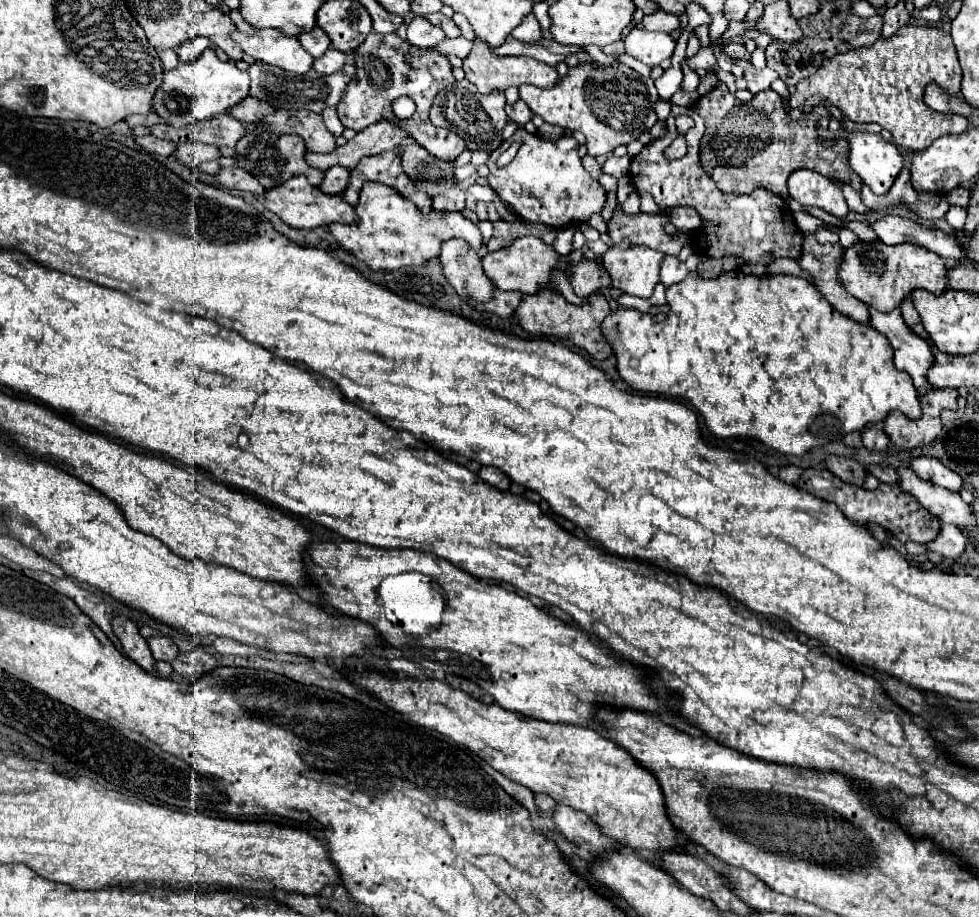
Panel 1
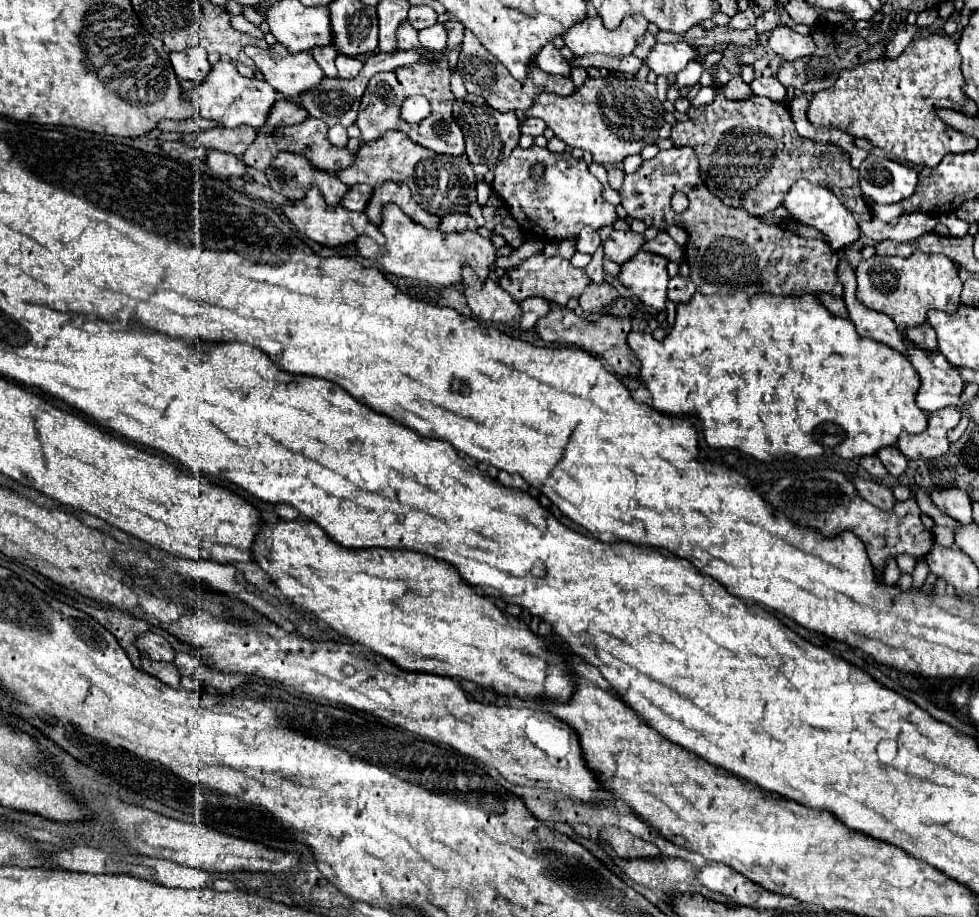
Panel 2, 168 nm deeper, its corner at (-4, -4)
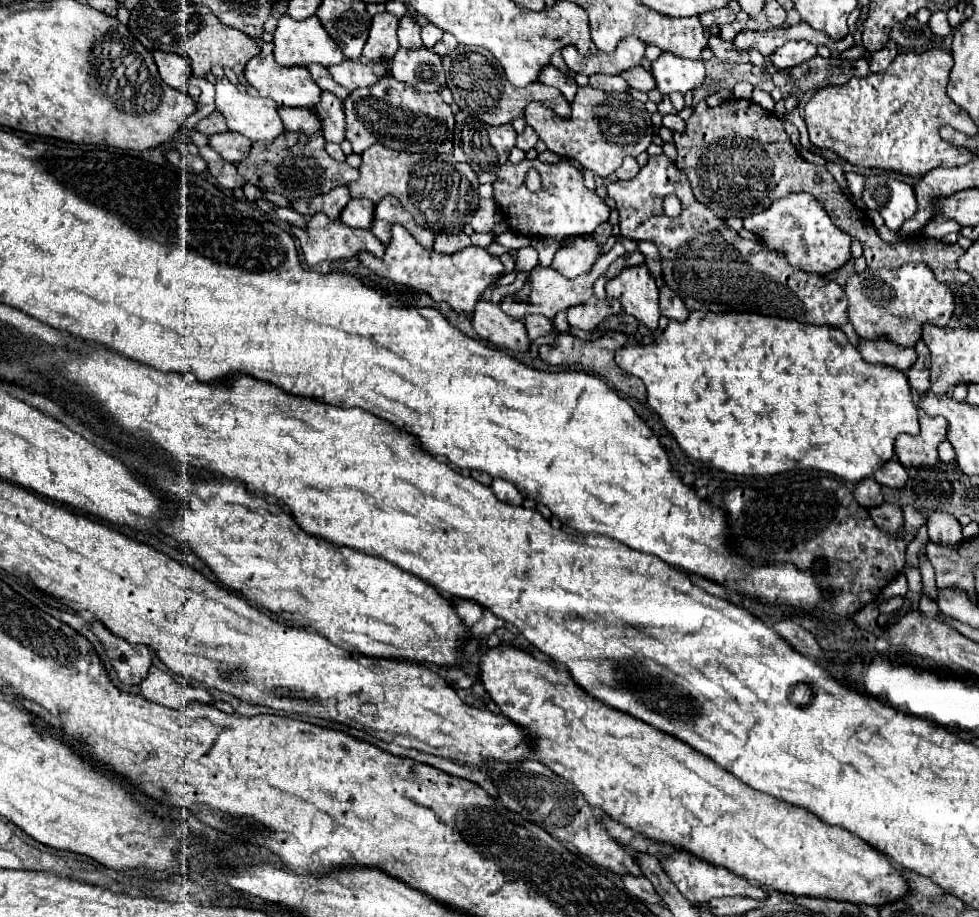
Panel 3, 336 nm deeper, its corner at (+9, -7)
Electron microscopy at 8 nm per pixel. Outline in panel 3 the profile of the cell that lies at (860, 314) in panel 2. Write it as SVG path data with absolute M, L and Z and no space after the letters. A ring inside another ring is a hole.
M878 336L876 340L862 340L858 342L858 350L862 352L862 358L872 360L872 364L886 364L892 368L898 368L906 372L910 364L916 360L914 348L904 348L892 342L886 336Z

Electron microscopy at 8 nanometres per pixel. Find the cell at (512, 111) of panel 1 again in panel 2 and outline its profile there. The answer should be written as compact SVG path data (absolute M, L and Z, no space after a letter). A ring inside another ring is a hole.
M529 117L523 125L521 125L521 131L525 135L531 135L531 137L537 137L537 135L543 135L545 131L545 121L543 119L535 119L535 117Z

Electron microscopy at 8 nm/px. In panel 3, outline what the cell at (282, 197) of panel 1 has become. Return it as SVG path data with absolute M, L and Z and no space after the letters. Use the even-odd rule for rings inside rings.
M316 212L310 216L310 220L306 222L306 228L298 228L292 226L292 234L300 240L300 248L304 252L304 258L310 266L322 262L322 260L340 260L340 258L350 258L356 256L360 250L368 250L374 256L384 256L384 244L378 242L378 238L370 232L370 230L362 230L362 228L350 228L342 222L336 220L328 220L326 214Z

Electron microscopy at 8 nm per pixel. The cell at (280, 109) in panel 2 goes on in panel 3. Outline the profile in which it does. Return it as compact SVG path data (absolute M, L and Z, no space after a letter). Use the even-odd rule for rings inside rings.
M280 106L278 114L286 130L296 130L304 134L318 130L318 120L314 120L314 114L308 108L282 108Z

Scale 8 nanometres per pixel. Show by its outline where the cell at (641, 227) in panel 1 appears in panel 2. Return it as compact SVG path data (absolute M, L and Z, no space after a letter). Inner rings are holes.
M615 231L603 243L603 253L607 259L615 261L617 265L623 265L641 249L643 243L645 243L643 235L637 235L633 231Z

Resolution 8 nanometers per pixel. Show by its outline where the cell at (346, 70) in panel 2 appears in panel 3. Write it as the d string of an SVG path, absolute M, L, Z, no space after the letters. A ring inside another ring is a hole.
M344 60L342 64L328 68L328 72L340 86L354 90L354 88L376 84L376 80L386 76L388 70L382 64L362 64L362 62L354 62L354 60Z

